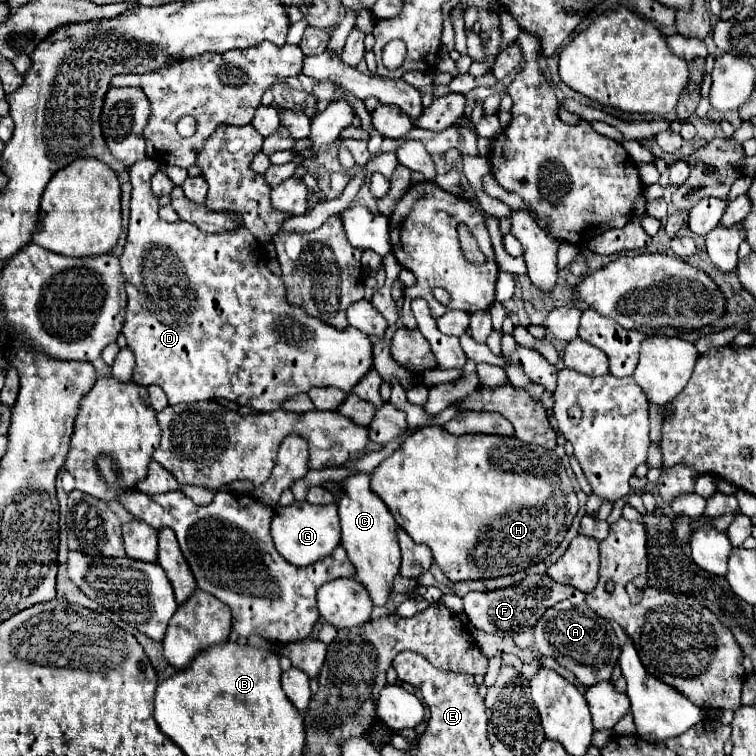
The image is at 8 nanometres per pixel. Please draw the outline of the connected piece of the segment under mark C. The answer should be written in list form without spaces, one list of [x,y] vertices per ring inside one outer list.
[[[356,472],[342,482],[342,496],[338,500],[338,514],[342,524],[342,546],[356,566],[356,576],[366,586],[372,602],[384,606],[388,600],[388,586],[400,570],[400,548],[396,538],[396,520],[388,506],[372,492],[370,474]]]

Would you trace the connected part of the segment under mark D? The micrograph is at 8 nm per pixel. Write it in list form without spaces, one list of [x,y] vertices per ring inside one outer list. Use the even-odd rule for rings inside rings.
[[[142,158],[128,168],[132,202],[120,264],[128,294],[122,334],[136,358],[132,382],[160,386],[172,406],[216,398],[246,402],[252,396],[272,392],[272,410],[278,410],[284,400],[308,392],[312,386],[336,386],[346,394],[352,392],[374,366],[370,338],[352,328],[344,332],[332,330],[324,322],[308,318],[304,310],[288,306],[282,278],[270,272],[265,249],[248,228],[240,226],[224,234],[206,234],[190,222],[164,222],[158,216],[158,200],[150,190],[150,178],[158,170],[152,158]]]

